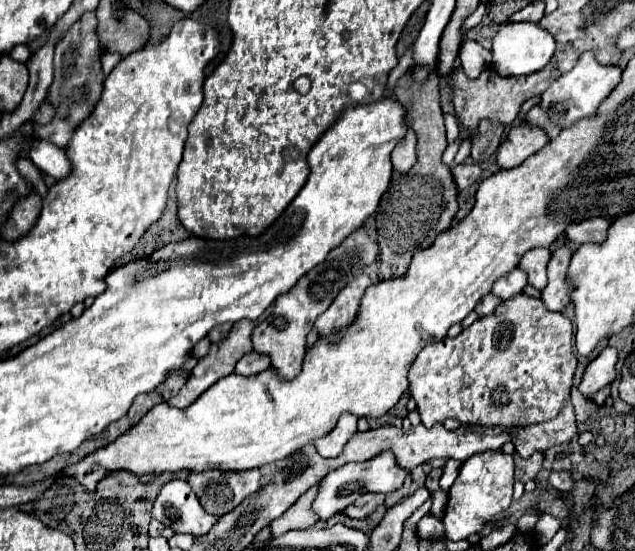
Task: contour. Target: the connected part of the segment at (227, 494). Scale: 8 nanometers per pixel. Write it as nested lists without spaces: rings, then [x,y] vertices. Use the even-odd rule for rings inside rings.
[[[257,468],[243,472],[189,472],[187,482],[197,494],[201,506],[209,514],[221,518],[261,488],[261,472]]]

